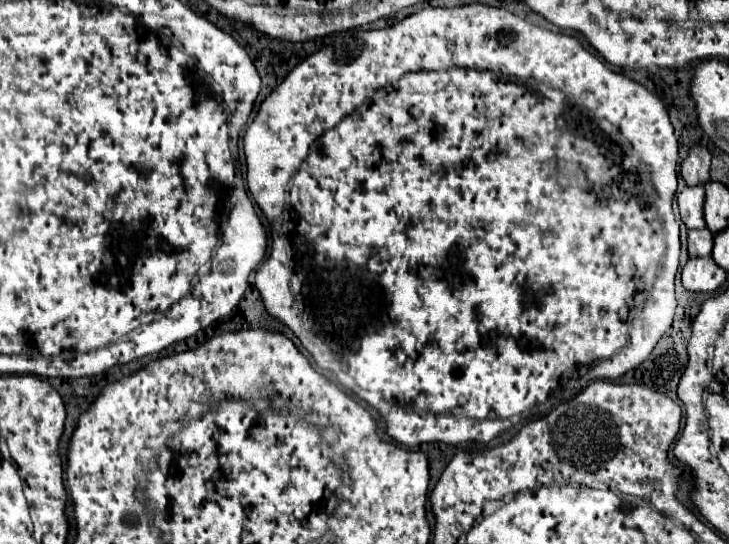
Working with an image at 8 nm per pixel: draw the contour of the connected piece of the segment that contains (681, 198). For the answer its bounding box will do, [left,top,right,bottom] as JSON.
[678,187,704,229]

